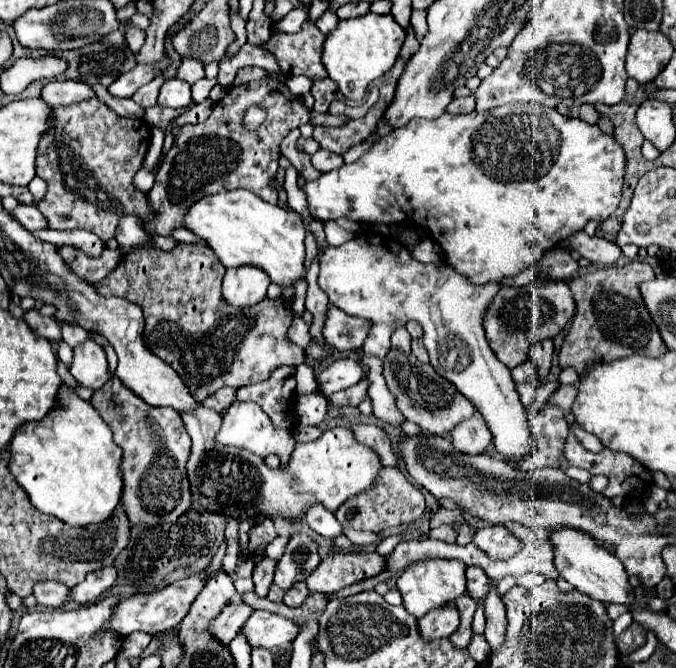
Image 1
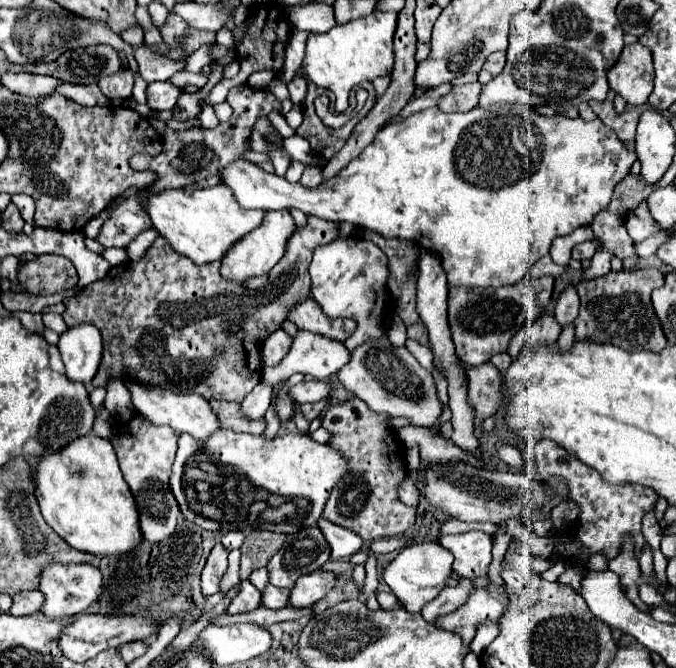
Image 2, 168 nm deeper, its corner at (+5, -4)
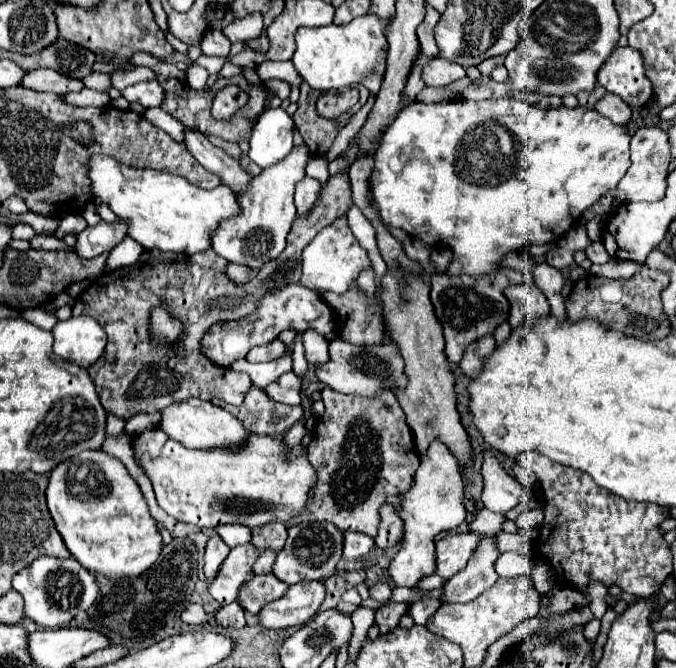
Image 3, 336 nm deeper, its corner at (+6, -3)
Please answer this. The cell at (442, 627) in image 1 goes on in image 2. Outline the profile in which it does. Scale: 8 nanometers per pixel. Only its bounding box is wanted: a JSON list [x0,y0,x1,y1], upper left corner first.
[422,577,474,623]

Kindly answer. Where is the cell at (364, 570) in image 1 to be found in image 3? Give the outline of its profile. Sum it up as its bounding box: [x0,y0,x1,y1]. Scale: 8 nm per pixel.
[259,580,325,628]

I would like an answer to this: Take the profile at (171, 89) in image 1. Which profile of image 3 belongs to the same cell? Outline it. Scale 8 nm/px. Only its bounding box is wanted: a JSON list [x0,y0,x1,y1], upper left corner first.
[123,80,165,108]

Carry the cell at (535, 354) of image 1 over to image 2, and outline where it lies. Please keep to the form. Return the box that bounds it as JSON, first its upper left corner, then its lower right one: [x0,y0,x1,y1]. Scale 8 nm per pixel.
[508,311,562,357]

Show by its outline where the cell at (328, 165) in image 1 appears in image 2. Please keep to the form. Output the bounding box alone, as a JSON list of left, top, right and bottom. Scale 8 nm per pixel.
[300,167,322,187]

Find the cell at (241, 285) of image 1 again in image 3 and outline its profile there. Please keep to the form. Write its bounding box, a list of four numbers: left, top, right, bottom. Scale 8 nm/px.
[213,146,311,270]

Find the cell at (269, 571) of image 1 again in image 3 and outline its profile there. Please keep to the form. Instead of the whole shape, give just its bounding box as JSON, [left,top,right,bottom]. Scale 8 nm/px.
[215,600,245,628]

